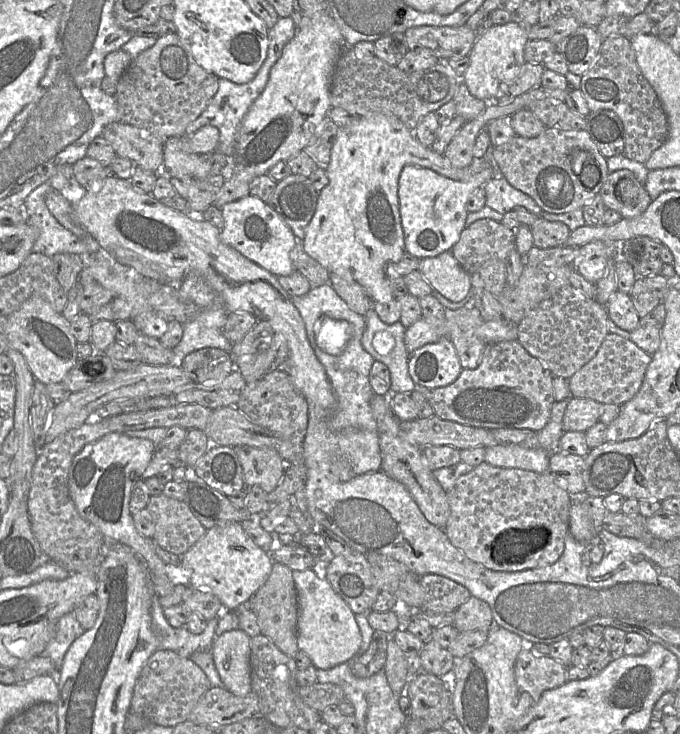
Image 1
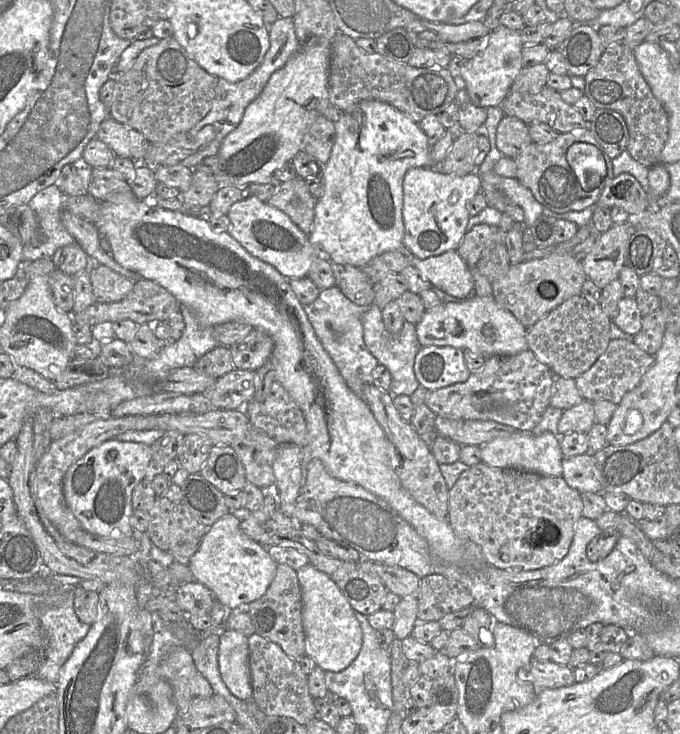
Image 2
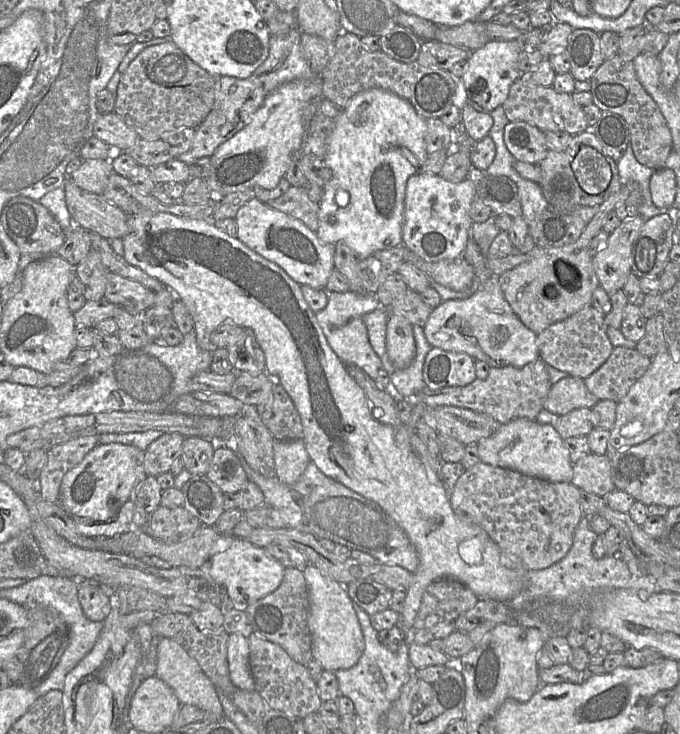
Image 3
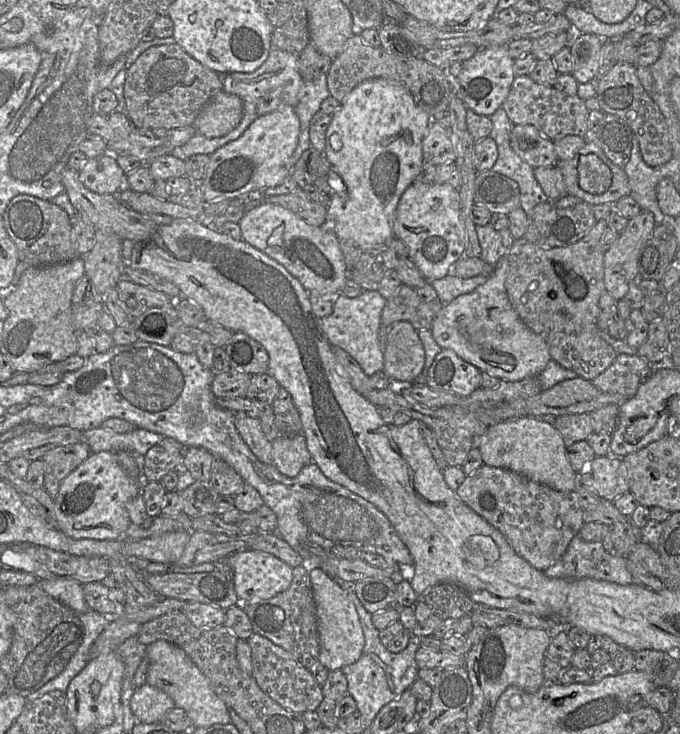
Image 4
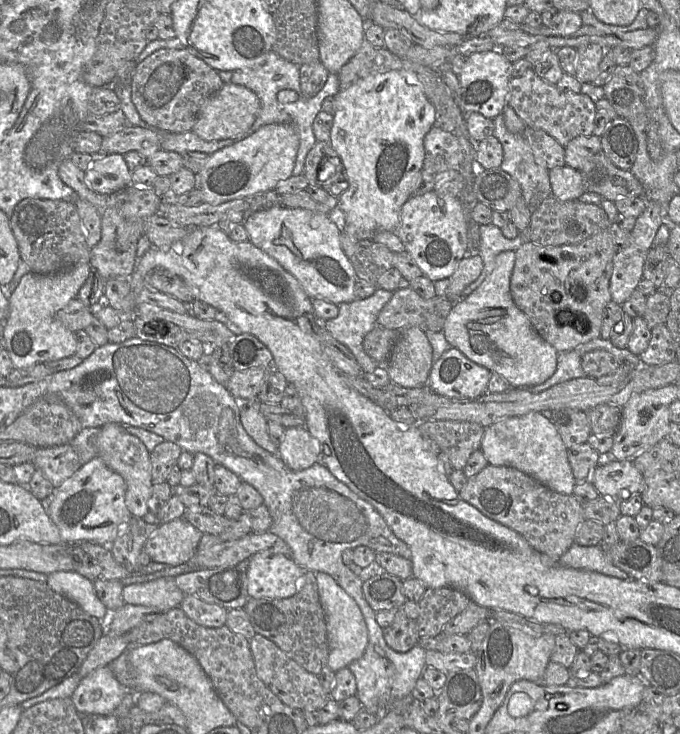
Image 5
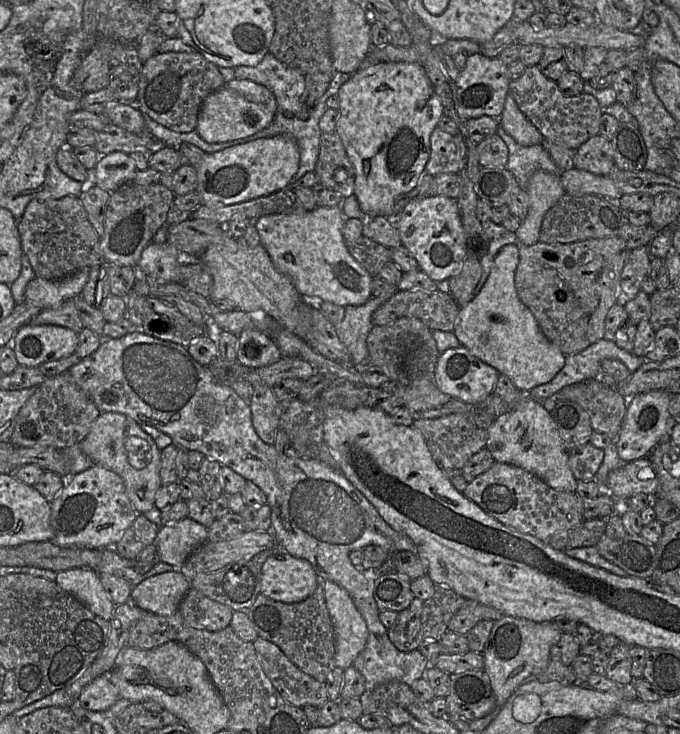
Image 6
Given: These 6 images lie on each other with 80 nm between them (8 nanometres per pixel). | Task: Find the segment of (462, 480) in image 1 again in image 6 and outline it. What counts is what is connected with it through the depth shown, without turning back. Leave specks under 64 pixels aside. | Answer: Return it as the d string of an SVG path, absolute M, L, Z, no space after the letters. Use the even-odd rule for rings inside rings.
M495 462L468 483L463 495L502 524L532 535L556 550L567 548L570 532L584 521L576 493L555 490L536 475L511 464Z

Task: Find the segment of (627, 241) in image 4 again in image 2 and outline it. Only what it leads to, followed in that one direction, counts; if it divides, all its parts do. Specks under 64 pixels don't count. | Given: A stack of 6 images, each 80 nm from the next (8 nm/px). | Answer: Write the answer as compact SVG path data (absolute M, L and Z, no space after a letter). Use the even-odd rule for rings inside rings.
M631 223L614 224L599 235L591 251L581 261L588 279L600 289L618 279L625 265L628 241L635 230Z

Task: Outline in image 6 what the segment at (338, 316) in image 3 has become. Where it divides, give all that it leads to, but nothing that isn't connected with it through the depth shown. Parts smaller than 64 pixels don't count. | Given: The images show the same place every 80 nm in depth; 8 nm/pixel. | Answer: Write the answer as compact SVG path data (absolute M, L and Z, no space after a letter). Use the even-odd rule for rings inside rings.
M380 295L371 297L360 306L346 306L343 320L334 325L339 339L351 355L351 363L359 369L367 365L367 337L373 327L372 315L392 296Z

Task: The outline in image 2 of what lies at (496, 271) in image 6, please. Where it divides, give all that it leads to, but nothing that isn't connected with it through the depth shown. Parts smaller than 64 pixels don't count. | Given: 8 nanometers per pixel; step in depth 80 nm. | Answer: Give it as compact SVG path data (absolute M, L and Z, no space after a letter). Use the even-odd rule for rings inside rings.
M474 296L462 303L441 303L439 307L425 311L416 324L416 334L422 347L438 346L469 350L483 357L515 355L529 350L527 328L515 316L502 308L491 297Z

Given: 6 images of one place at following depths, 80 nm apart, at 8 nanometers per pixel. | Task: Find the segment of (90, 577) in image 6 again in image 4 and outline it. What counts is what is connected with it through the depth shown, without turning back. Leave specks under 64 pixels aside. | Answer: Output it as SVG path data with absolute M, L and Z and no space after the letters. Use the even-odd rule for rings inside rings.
M62 577L56 579L42 579L36 583L54 599L68 606L76 613L92 610L85 601L83 584L79 581Z

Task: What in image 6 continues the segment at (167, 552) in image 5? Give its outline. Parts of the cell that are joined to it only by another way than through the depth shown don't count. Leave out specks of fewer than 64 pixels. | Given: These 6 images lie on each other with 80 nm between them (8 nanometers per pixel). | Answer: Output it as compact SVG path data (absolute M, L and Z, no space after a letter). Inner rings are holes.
M189 517L162 525L154 542L157 561L179 568L207 540L208 528Z

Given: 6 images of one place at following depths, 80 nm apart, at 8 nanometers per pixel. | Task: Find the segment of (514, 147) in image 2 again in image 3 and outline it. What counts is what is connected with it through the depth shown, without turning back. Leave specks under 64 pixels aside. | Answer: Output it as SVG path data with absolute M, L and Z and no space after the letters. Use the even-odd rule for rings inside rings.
M509 122L503 137L507 149L517 161L539 165L549 151L545 133L527 122Z

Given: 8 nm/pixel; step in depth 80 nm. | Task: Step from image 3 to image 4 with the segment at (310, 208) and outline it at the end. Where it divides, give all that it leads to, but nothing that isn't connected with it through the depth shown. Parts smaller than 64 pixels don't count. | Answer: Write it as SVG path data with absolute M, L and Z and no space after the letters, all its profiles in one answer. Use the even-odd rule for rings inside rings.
M299 187L290 194L265 197L264 201L290 210L311 226L320 227L326 221L327 208L312 201Z

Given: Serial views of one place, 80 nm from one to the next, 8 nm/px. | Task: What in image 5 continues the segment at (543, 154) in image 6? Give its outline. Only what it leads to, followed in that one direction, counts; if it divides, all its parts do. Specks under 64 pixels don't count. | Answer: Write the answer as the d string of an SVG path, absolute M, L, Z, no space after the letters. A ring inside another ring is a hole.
M502 113L493 118L493 123L492 135L503 147L500 168L519 183L526 204L530 208L536 208L552 195L549 170L536 162L533 151L522 134L514 134L507 129Z

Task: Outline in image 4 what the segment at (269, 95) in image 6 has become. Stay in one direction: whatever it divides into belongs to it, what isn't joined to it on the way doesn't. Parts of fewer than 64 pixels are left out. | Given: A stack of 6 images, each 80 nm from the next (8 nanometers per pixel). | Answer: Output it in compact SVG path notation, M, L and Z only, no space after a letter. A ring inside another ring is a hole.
M221 90L202 108L193 126L195 132L208 138L221 137L239 124L242 113L242 100Z

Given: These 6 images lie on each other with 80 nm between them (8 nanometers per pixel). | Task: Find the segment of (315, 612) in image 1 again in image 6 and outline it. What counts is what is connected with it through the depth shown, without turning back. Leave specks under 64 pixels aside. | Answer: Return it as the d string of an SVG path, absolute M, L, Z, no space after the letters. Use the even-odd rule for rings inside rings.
M324 581L324 596L335 634L335 665L345 669L366 645L367 624L347 590L336 582Z

